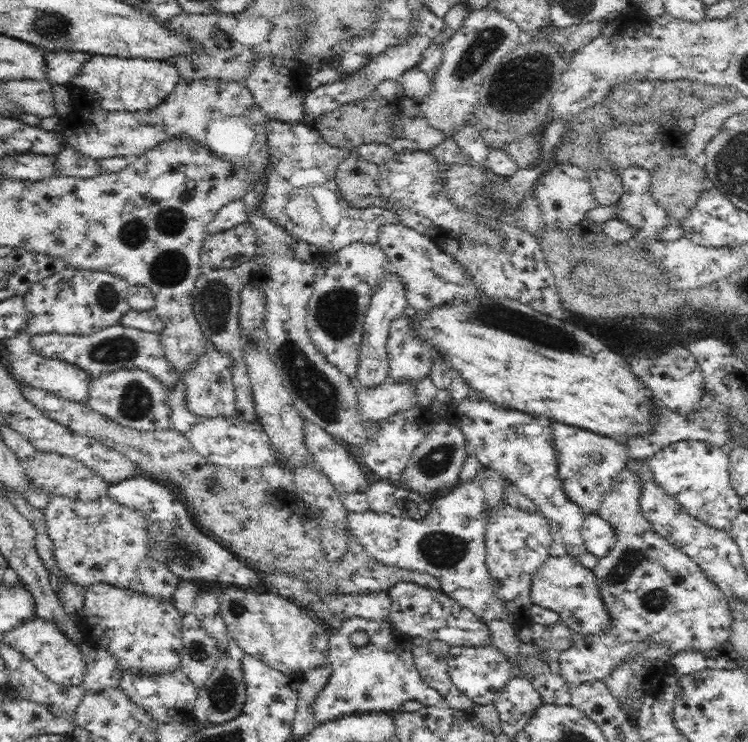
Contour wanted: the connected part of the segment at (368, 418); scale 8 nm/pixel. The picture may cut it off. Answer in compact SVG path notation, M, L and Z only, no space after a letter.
M356 375L350 377L350 380L356 388L361 421L378 423L400 410L407 412L417 405L415 387L408 385L408 381L386 381L376 386L362 386Z

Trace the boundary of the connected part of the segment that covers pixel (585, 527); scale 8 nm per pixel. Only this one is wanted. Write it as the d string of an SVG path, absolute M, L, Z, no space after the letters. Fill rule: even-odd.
M596 513L586 515L581 526L581 535L587 551L602 558L616 544L614 529Z

